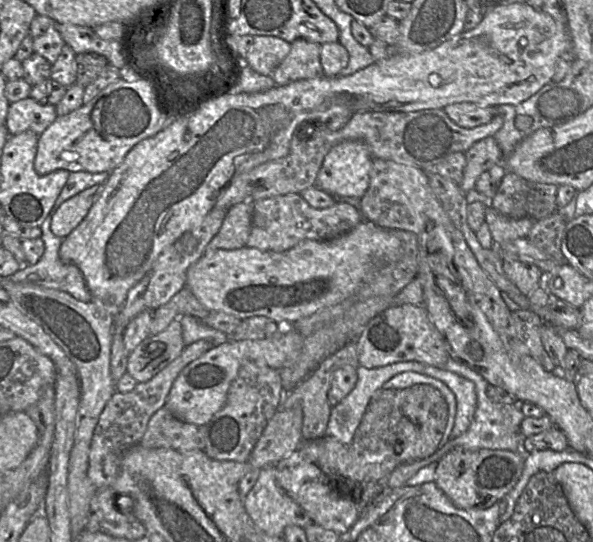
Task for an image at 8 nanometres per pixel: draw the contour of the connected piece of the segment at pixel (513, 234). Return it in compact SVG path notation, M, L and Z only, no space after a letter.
M493 207L485 211L485 222L489 226L494 246L526 238L535 221L537 220L528 217L519 219L507 217Z

